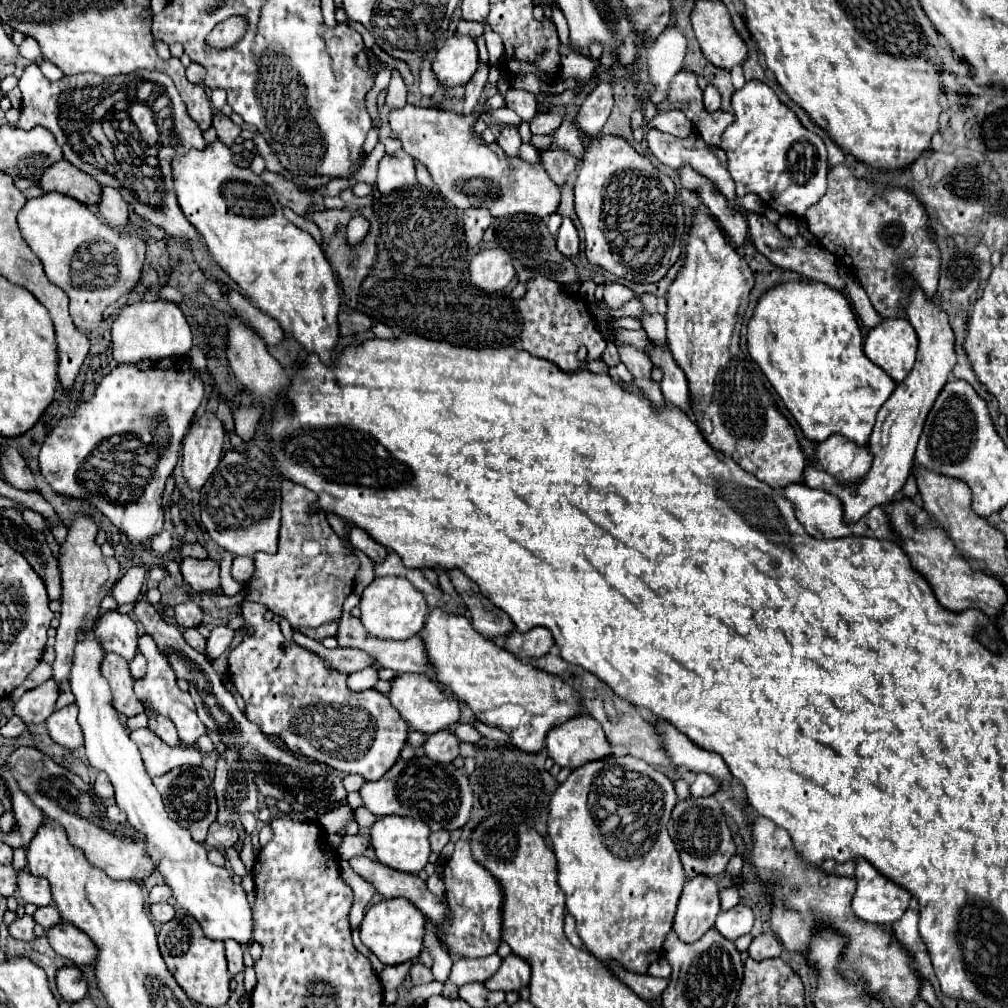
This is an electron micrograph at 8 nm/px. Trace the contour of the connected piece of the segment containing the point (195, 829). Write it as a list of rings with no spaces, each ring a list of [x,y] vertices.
[[[184,765],[184,767],[176,767],[168,771],[162,777],[154,777],[152,781],[162,795],[168,815],[172,815],[172,819],[180,823],[180,827],[188,829],[198,843],[204,843],[208,827],[216,821],[216,811],[218,811],[212,779],[208,771],[202,765]]]

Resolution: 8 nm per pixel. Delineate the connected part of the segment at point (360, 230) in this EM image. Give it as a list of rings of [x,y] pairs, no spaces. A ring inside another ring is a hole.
[[[364,217],[352,219],[352,223],[348,223],[348,227],[346,227],[346,239],[348,239],[348,243],[356,245],[364,235],[368,235],[368,221]]]

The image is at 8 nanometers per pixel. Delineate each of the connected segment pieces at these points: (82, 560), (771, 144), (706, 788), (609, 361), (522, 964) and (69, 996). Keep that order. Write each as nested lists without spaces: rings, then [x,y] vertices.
[[[78,517],[68,525],[68,533],[64,543],[60,543],[60,571],[62,571],[62,611],[60,611],[60,625],[56,633],[56,659],[54,659],[54,679],[60,685],[60,697],[56,701],[56,709],[62,709],[66,705],[74,703],[74,695],[70,691],[70,667],[72,667],[72,655],[76,645],[78,629],[92,619],[92,615],[98,615],[100,601],[110,593],[118,579],[118,559],[116,557],[104,557],[100,547],[96,545],[96,523],[90,517]]]
[[[748,81],[742,89],[732,95],[732,109],[734,109],[734,123],[722,135],[722,149],[728,157],[728,173],[736,183],[736,195],[758,195],[766,205],[770,205],[780,215],[792,215],[802,219],[806,209],[816,205],[818,199],[826,193],[826,147],[822,139],[804,129],[792,109],[788,109],[776,93],[762,81]]]
[[[698,773],[694,783],[690,785],[690,795],[692,797],[710,797],[718,791],[718,787],[720,787],[718,779],[714,779],[708,773]]]
[[[608,342],[607,347],[602,355],[602,360],[609,368],[615,367],[620,363],[616,346],[613,343]]]
[[[510,953],[500,969],[496,971],[496,975],[492,975],[492,979],[488,979],[484,985],[490,991],[514,991],[514,989],[522,989],[526,987],[530,981],[530,965],[528,961],[524,961],[522,957]]]
[[[74,965],[62,967],[56,973],[56,983],[58,983],[60,995],[70,1003],[82,999],[86,995],[86,991],[88,991],[88,985],[86,985],[86,979],[84,979],[82,971],[78,967],[74,967]]]

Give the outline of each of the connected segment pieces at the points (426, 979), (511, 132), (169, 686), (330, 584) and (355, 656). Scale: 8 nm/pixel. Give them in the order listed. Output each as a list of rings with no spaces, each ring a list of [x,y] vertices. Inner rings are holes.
[[[414,961],[414,963],[412,963],[410,977],[412,977],[412,983],[414,983],[414,985],[424,985],[424,983],[430,983],[430,981],[434,981],[434,975],[432,975],[430,967],[422,965],[420,961]]]
[[[504,125],[502,131],[500,131],[500,135],[498,135],[498,145],[500,145],[508,155],[516,157],[520,143],[522,143],[522,139],[520,139],[518,129],[512,127],[512,125]]]
[[[148,633],[140,635],[140,637],[138,637],[138,649],[140,649],[140,653],[146,657],[146,661],[148,661],[148,673],[146,673],[144,679],[138,679],[138,681],[134,683],[134,693],[136,693],[136,697],[138,697],[138,699],[146,699],[148,703],[152,703],[152,707],[156,707],[156,711],[160,711],[162,715],[168,715],[168,717],[174,721],[182,745],[194,745],[196,739],[206,733],[206,727],[204,727],[204,723],[202,723],[202,721],[198,719],[198,715],[196,715],[196,707],[194,707],[194,703],[192,703],[190,693],[184,693],[184,691],[178,689],[178,685],[176,685],[176,675],[174,675],[168,659],[166,659],[166,655],[164,655],[164,653],[158,649],[158,645],[154,643],[152,635],[148,635]]]
[[[282,481],[280,547],[276,555],[260,553],[254,557],[256,571],[248,583],[248,599],[266,605],[276,615],[288,619],[296,629],[338,621],[342,615],[342,603],[352,593],[352,581],[360,569],[358,557],[344,549],[326,517],[322,513],[306,513],[314,499],[314,493],[306,487]]]
[[[292,629],[294,633],[294,641],[314,653],[318,653],[330,667],[336,667],[338,671],[344,671],[344,673],[354,673],[354,671],[360,671],[364,667],[370,667],[376,663],[376,659],[362,651],[362,649],[352,649],[352,647],[336,647],[336,649],[326,649],[322,643],[314,641],[314,639],[308,639],[306,635],[298,633],[296,629]]]

